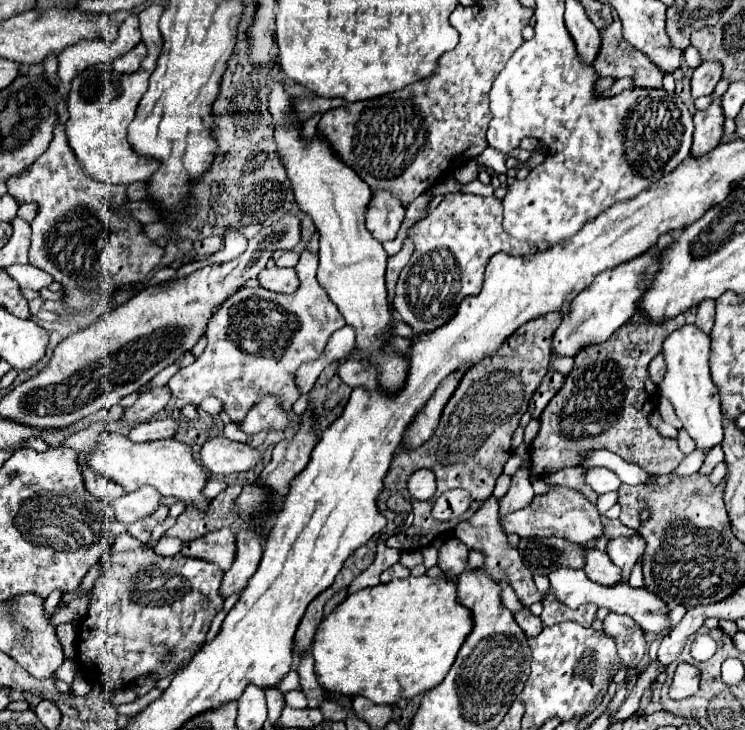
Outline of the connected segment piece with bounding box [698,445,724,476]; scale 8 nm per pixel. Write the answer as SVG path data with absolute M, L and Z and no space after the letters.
M721 445L715 446L706 455L706 458L698 472L702 475L708 476L711 474L716 465L722 462L723 460L724 453L722 450L722 446Z

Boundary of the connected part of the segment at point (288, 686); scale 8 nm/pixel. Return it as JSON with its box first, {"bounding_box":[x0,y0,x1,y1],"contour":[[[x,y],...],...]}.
{"bounding_box":[278,670,300,694],"contour":[[[292,670],[282,682],[280,682],[280,686],[278,686],[278,690],[280,690],[280,694],[286,694],[286,692],[290,692],[290,690],[298,690],[300,688],[300,682],[298,682],[298,674]]]}

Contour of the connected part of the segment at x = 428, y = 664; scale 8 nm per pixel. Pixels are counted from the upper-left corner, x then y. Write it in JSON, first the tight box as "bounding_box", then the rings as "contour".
{"bounding_box":[312,576,472,704],"contour":[[[428,576],[396,578],[388,584],[352,592],[328,618],[320,622],[312,642],[314,672],[318,684],[326,692],[348,698],[364,696],[374,704],[394,704],[400,698],[410,700],[444,680],[464,636],[468,636],[468,628],[472,628],[472,620],[468,620],[468,612],[456,604],[454,582]]]}

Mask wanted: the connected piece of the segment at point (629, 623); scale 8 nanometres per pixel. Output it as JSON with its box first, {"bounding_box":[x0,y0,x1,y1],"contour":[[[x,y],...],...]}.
{"bounding_box":[604,612,646,668],"contour":[[[610,612],[604,618],[604,632],[616,640],[618,658],[624,660],[624,666],[636,668],[646,656],[646,640],[642,628],[628,616]]]}

